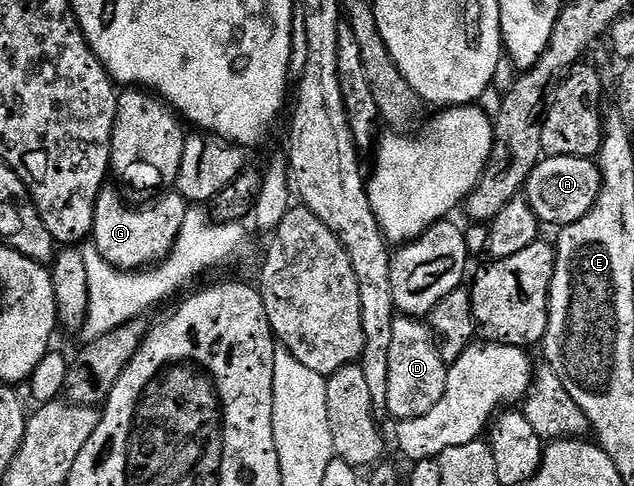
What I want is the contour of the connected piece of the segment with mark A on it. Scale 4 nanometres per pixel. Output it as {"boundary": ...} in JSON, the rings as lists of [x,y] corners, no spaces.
{"boundary":[[[577,156],[542,158],[525,186],[525,197],[542,224],[564,227],[588,215],[600,201],[602,191],[600,166],[592,159]]]}

